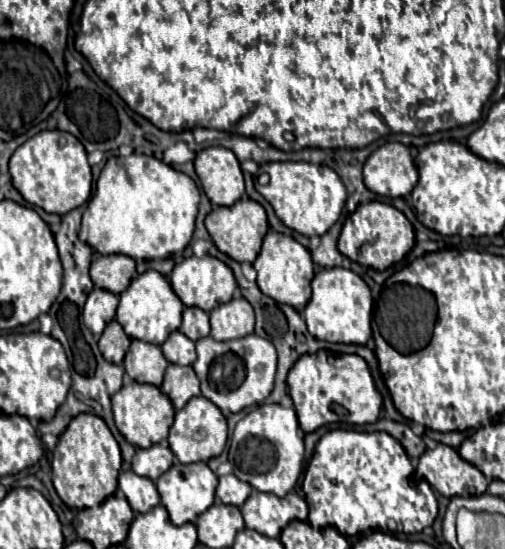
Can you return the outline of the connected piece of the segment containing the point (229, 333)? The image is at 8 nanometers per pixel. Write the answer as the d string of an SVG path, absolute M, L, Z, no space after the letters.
M234 297L232 301L210 311L212 337L218 341L238 339L254 333L254 311L252 305L242 297Z

